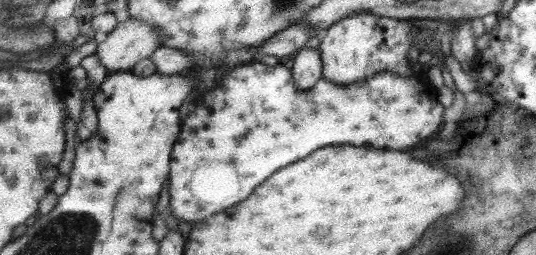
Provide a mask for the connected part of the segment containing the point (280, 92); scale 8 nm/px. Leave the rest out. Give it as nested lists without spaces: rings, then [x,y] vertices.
[[[255,62],[232,68],[229,72],[224,74],[222,82],[220,82],[214,90],[206,92],[198,102],[195,102],[191,114],[182,121],[180,135],[178,141],[175,143],[174,151],[172,152],[173,160],[169,178],[169,207],[171,208],[172,214],[185,223],[205,220],[205,218],[209,218],[209,216],[213,216],[217,214],[217,212],[229,208],[231,204],[237,204],[237,202],[245,200],[245,198],[253,192],[253,188],[255,188],[257,184],[261,184],[261,182],[267,179],[267,176],[271,176],[271,174],[279,170],[279,168],[283,168],[291,164],[291,162],[297,162],[297,160],[305,158],[307,154],[311,154],[313,150],[323,148],[323,146],[359,144],[359,146],[371,146],[371,148],[409,148],[409,146],[421,142],[423,138],[429,138],[429,134],[437,132],[437,128],[439,128],[439,124],[441,124],[441,114],[443,114],[444,108],[440,103],[437,104],[435,99],[434,90],[430,90],[430,86],[424,83],[423,77],[407,79],[391,74],[390,72],[380,72],[380,74],[376,74],[374,78],[368,78],[364,80],[364,82],[358,82],[358,84],[355,85],[331,84],[320,78],[310,90],[298,90],[296,86],[294,86],[290,70],[283,67],[283,65],[276,64],[269,66]]]

